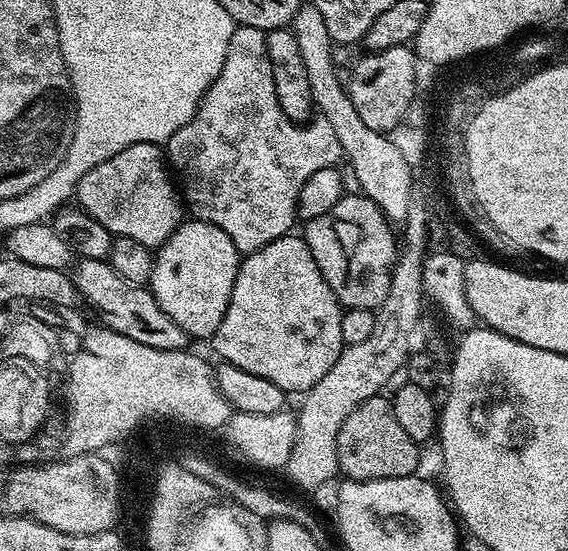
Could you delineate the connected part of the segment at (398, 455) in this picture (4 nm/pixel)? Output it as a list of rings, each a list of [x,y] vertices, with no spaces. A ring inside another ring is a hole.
[[[377,395],[363,401],[356,410],[342,423],[342,431],[338,431],[338,463],[340,473],[350,481],[373,481],[374,479],[398,479],[410,477],[417,472],[420,465],[421,446],[398,423],[398,415],[394,415],[394,407],[387,396]]]

